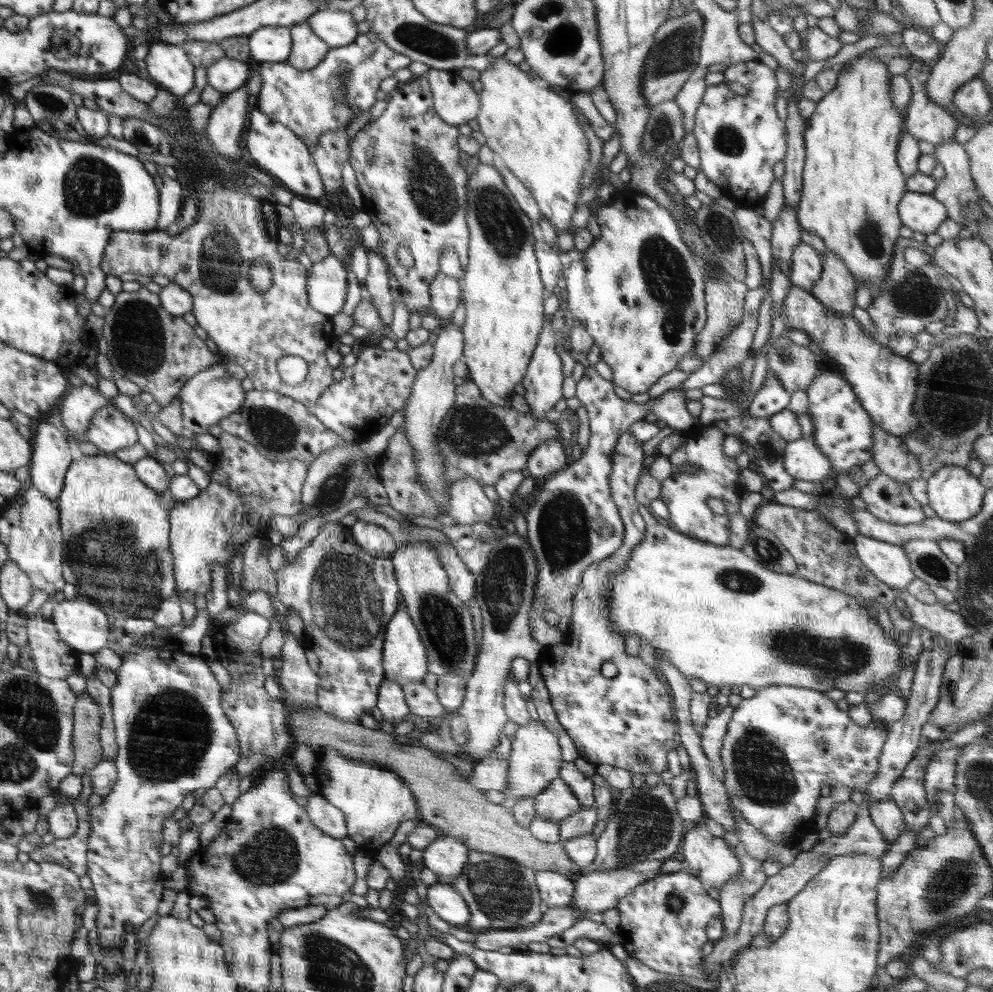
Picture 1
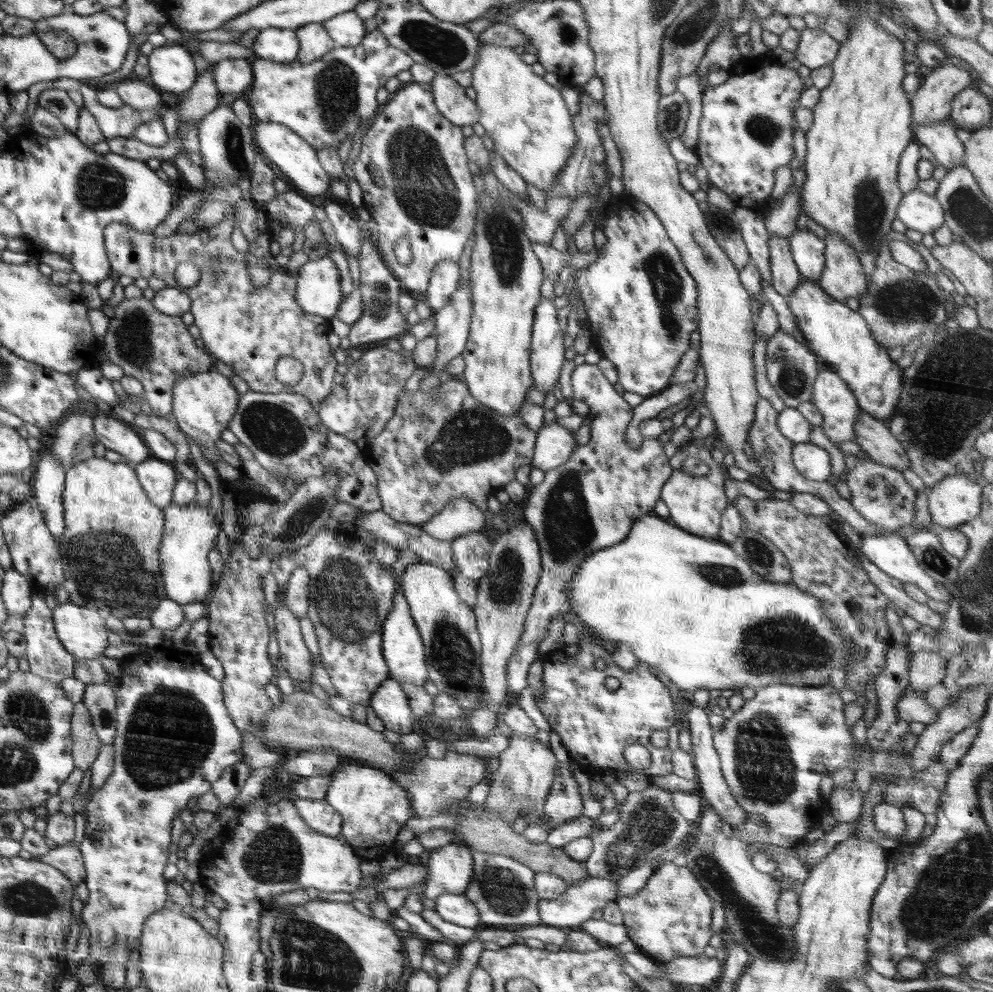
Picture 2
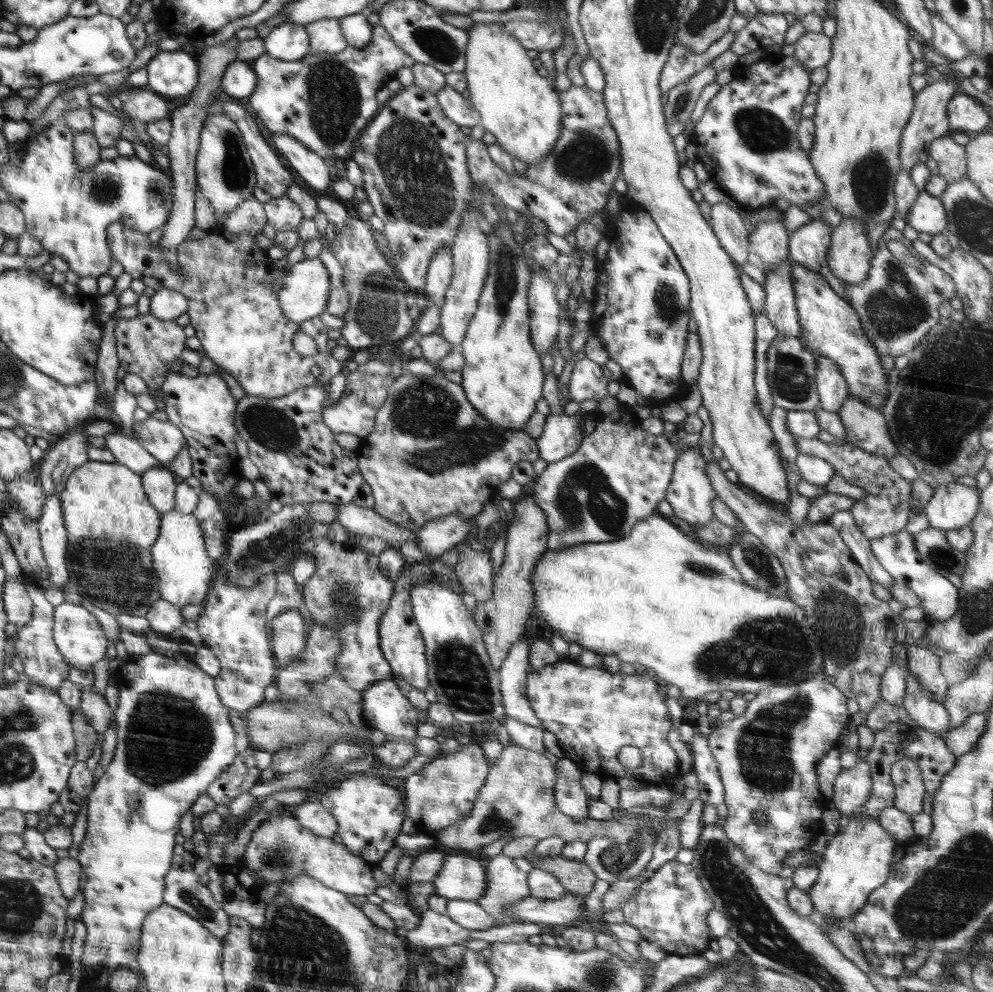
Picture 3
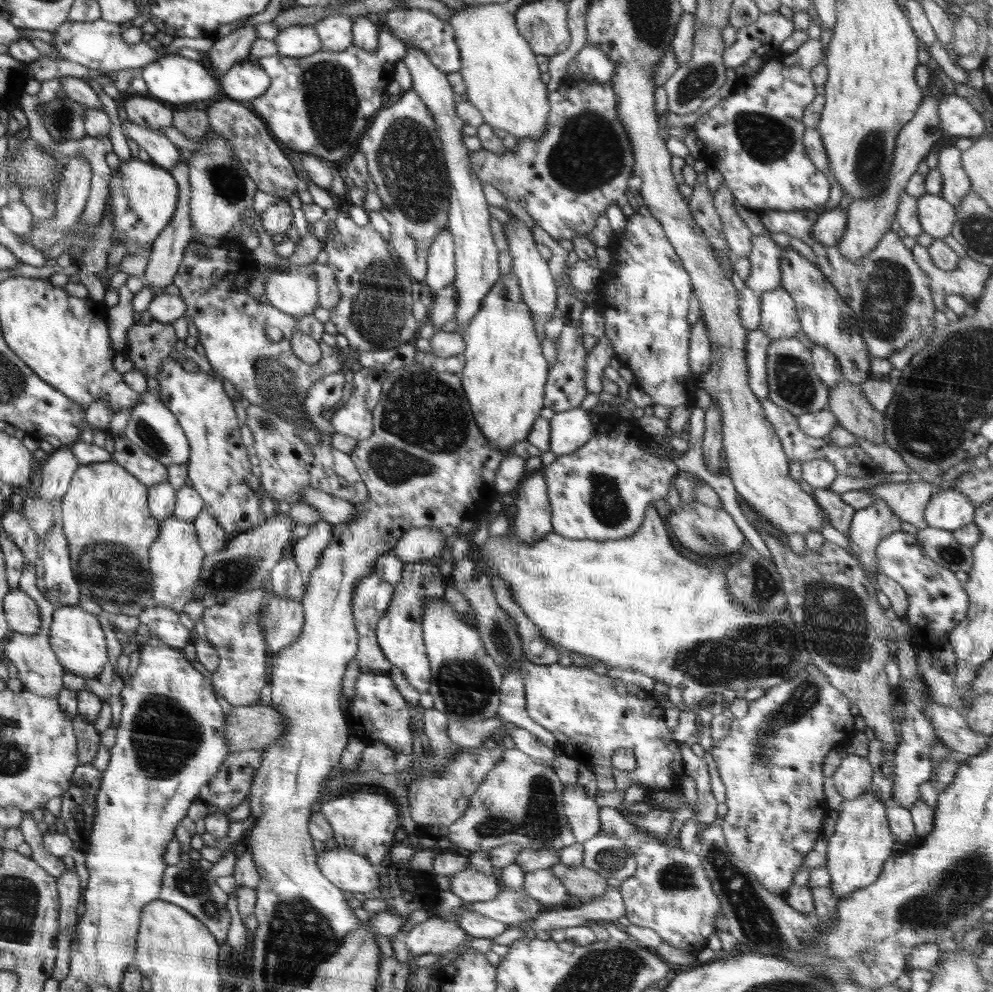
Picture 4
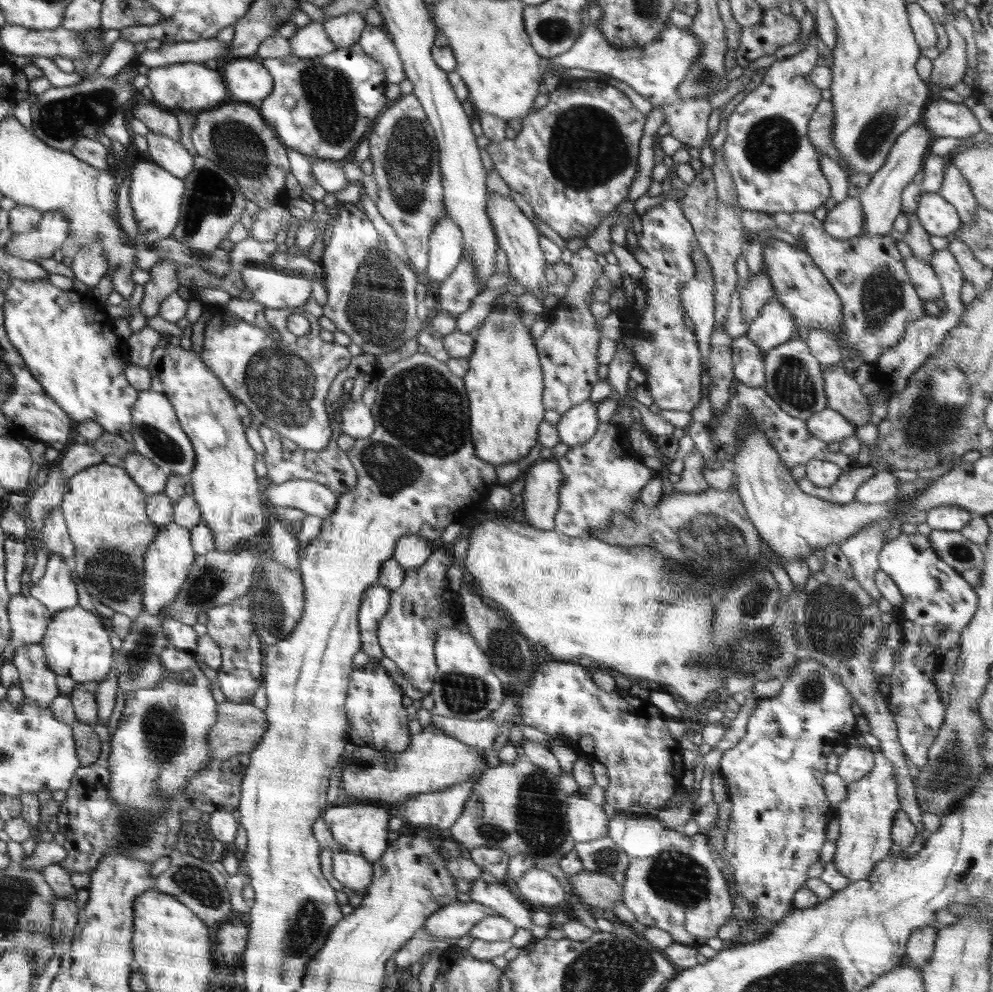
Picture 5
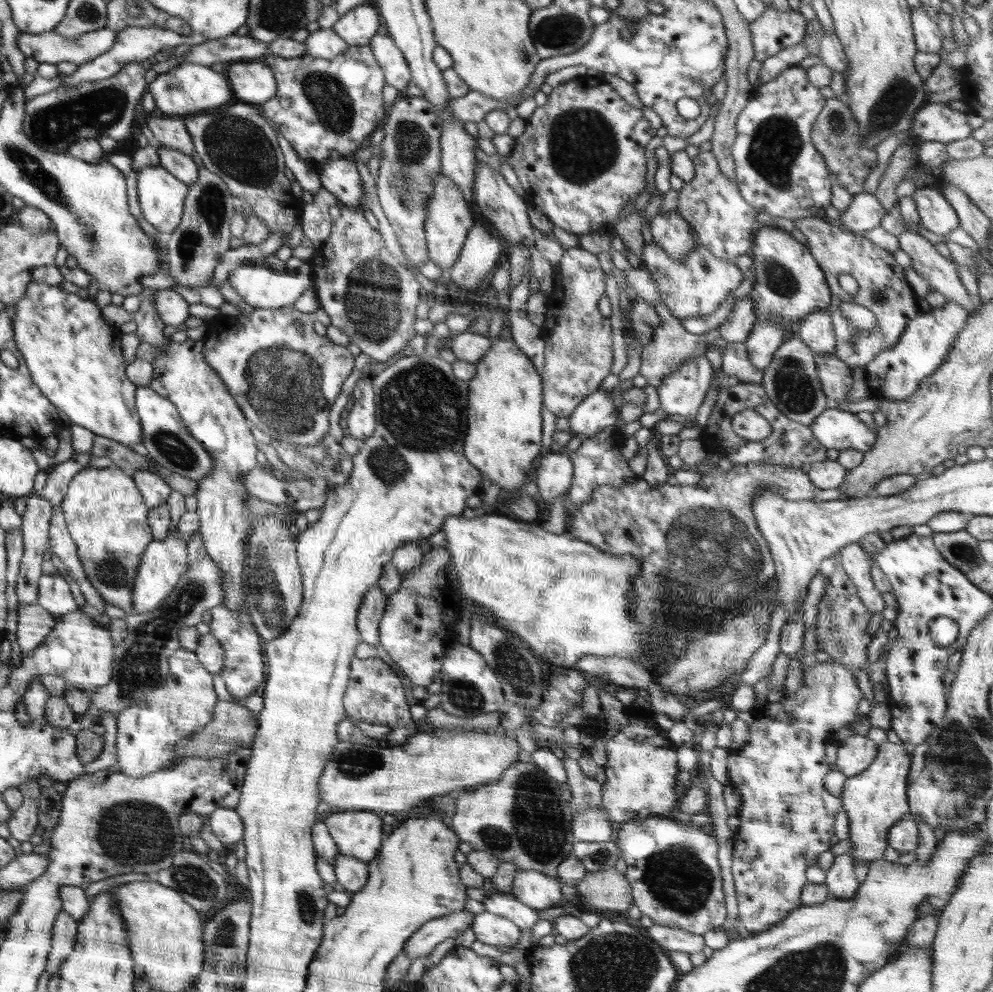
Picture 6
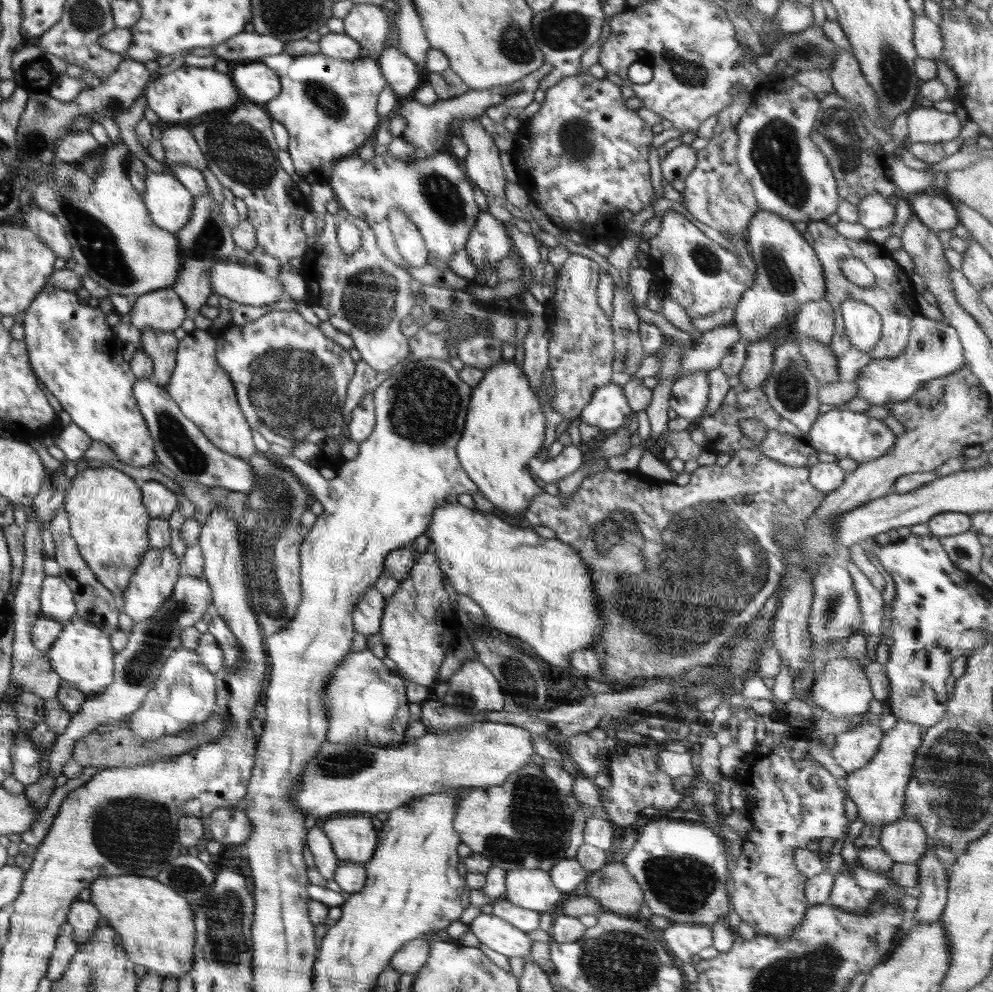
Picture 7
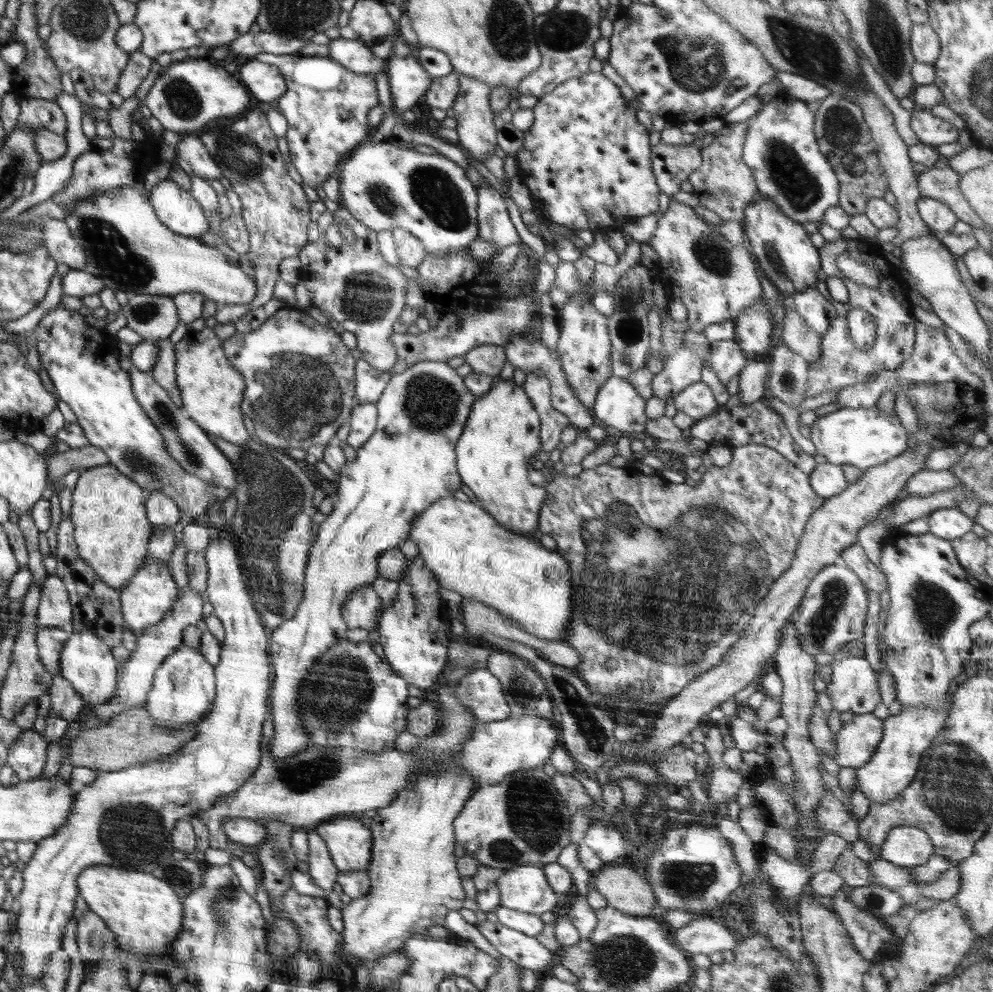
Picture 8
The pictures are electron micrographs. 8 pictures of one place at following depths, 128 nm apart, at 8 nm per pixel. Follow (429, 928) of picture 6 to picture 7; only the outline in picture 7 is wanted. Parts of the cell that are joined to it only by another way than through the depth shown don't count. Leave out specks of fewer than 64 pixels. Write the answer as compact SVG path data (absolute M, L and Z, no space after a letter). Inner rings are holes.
M428 931L426 934L406 942L404 946L391 958L390 968L400 974L414 975L420 967L424 966L429 955L429 936L438 937L436 932Z

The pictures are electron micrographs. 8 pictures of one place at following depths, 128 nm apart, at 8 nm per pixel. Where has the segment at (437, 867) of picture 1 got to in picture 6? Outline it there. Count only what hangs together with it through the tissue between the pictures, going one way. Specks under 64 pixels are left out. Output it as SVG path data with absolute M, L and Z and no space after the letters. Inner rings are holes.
M493 890L490 894L486 894L482 902L486 911L508 918L522 931L530 930L539 919L536 909L516 900L511 893Z

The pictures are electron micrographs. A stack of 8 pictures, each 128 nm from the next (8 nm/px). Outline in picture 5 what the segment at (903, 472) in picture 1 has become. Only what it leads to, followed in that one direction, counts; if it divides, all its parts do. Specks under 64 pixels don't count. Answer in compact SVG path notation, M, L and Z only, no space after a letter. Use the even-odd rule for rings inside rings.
M842 364L834 365L823 373L825 395L827 396L827 407L839 412L848 422L856 428L871 421L872 411L869 405L870 397L863 393L860 384L852 378Z

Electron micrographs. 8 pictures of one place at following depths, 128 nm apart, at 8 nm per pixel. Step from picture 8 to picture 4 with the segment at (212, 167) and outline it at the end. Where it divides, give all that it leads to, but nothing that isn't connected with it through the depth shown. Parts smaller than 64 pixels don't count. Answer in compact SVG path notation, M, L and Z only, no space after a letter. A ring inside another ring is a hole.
M135 94L126 100L124 108L131 123L138 126L161 131L173 124L174 109L164 106L164 103L149 95Z

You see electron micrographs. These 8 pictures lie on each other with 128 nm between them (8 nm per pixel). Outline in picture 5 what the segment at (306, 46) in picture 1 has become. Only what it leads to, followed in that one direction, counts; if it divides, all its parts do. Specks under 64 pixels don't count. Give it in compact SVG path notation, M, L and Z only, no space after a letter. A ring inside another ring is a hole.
M350 12L326 19L321 25L336 49L348 48L360 38L362 29L367 25L364 14Z

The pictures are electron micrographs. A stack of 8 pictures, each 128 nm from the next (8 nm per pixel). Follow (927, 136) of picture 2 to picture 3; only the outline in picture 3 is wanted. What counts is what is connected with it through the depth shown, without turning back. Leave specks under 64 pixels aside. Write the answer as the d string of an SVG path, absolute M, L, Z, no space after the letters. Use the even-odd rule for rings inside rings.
M947 135L932 140L927 148L927 154L938 164L939 174L948 183L967 176L967 161L964 146L956 144Z

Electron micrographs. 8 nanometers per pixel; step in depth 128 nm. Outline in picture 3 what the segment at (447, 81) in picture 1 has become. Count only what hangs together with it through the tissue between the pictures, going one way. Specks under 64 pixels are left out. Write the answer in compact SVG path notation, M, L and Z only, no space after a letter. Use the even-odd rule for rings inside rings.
M444 86L444 90L440 90L436 94L438 105L444 111L444 115L454 124L458 126L473 126L480 125L480 116L476 108L470 100L466 100L460 92L456 92L450 86Z

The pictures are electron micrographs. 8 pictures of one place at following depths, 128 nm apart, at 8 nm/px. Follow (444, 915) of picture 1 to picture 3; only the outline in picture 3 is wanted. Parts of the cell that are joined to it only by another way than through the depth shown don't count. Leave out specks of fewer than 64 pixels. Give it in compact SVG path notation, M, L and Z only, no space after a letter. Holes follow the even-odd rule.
M449 899L445 915L468 930L486 930L496 925L477 901Z

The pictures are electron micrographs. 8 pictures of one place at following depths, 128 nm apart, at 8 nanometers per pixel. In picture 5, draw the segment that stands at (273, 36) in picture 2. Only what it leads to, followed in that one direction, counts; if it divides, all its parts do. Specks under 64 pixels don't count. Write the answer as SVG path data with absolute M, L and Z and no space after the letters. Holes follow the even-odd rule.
M314 21L304 27L298 27L296 33L289 38L289 45L291 48L291 54L300 58L319 57L336 50L321 23L315 23Z

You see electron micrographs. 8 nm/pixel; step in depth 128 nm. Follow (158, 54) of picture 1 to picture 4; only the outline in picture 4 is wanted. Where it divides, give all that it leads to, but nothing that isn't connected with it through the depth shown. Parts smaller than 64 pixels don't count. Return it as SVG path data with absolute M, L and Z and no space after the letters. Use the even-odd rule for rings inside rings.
M166 55L148 64L138 75L148 88L148 95L166 103L190 104L211 100L218 95L220 86L216 77L203 66L200 61L182 55Z

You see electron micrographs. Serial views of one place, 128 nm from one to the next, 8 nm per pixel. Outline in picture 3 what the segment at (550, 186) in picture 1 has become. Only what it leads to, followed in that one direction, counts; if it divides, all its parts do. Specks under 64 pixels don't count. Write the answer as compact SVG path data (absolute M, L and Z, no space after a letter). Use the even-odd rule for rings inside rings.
M502 22L490 24L475 23L467 30L469 34L466 49L466 69L463 74L467 79L467 89L470 102L479 113L480 125L484 130L494 135L497 144L510 155L524 164L538 164L550 155L558 137L560 137L560 100L554 82L542 78L532 64L532 58L526 55L526 49L513 37L503 30Z

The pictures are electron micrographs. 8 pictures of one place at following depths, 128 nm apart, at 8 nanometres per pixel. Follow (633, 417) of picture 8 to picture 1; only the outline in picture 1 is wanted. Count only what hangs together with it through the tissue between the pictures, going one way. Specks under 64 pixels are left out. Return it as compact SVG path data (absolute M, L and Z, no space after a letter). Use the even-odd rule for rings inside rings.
M562 437L549 438L541 442L529 456L527 469L535 479L541 481L562 470L570 463L570 458L564 454Z

